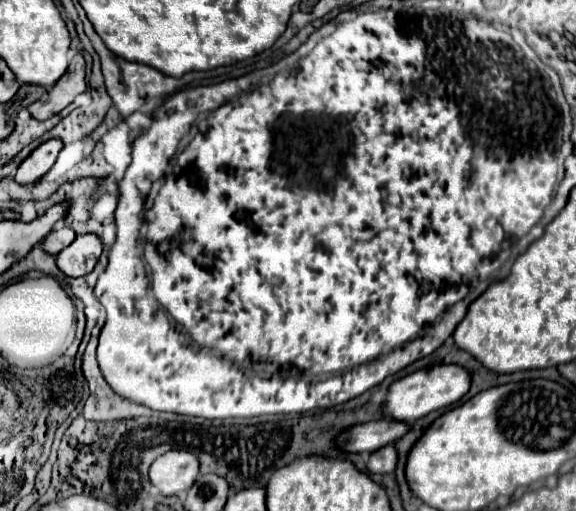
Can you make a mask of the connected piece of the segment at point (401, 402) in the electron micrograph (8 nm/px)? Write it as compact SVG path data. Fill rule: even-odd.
M434 365L430 369L418 369L390 385L388 399L384 405L386 417L392 417L396 421L416 421L420 417L426 417L432 411L450 407L452 403L460 401L470 389L470 373L460 365Z

